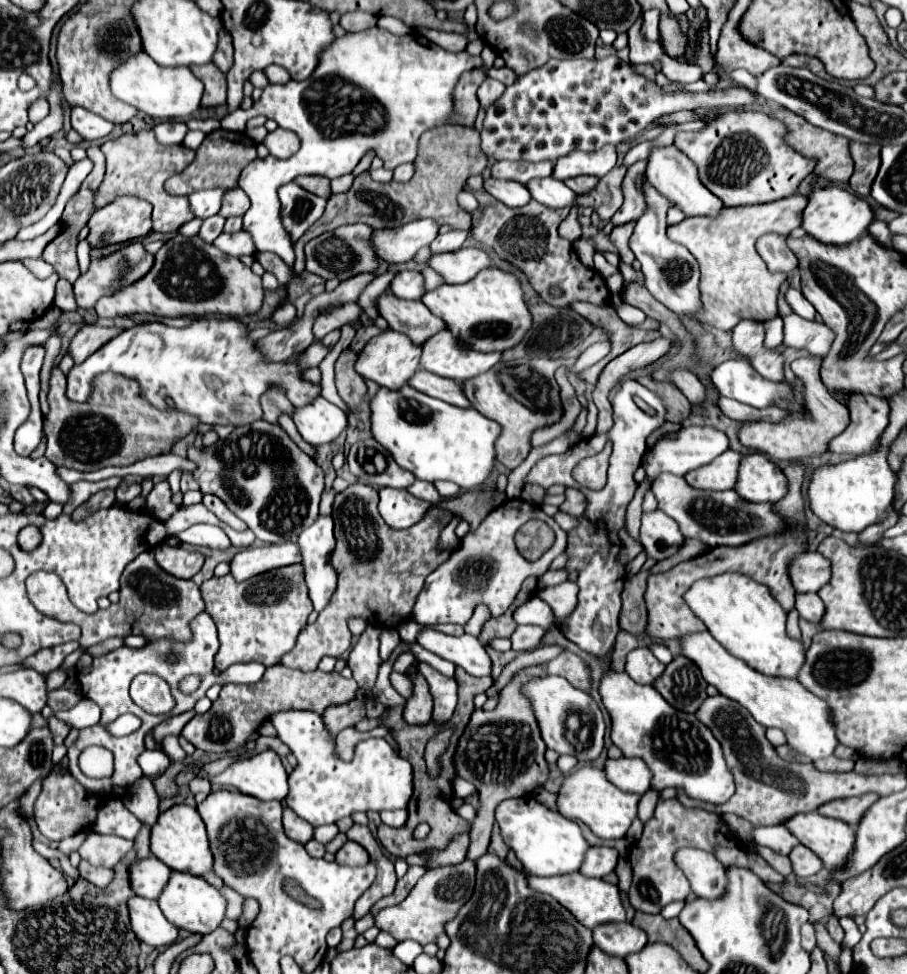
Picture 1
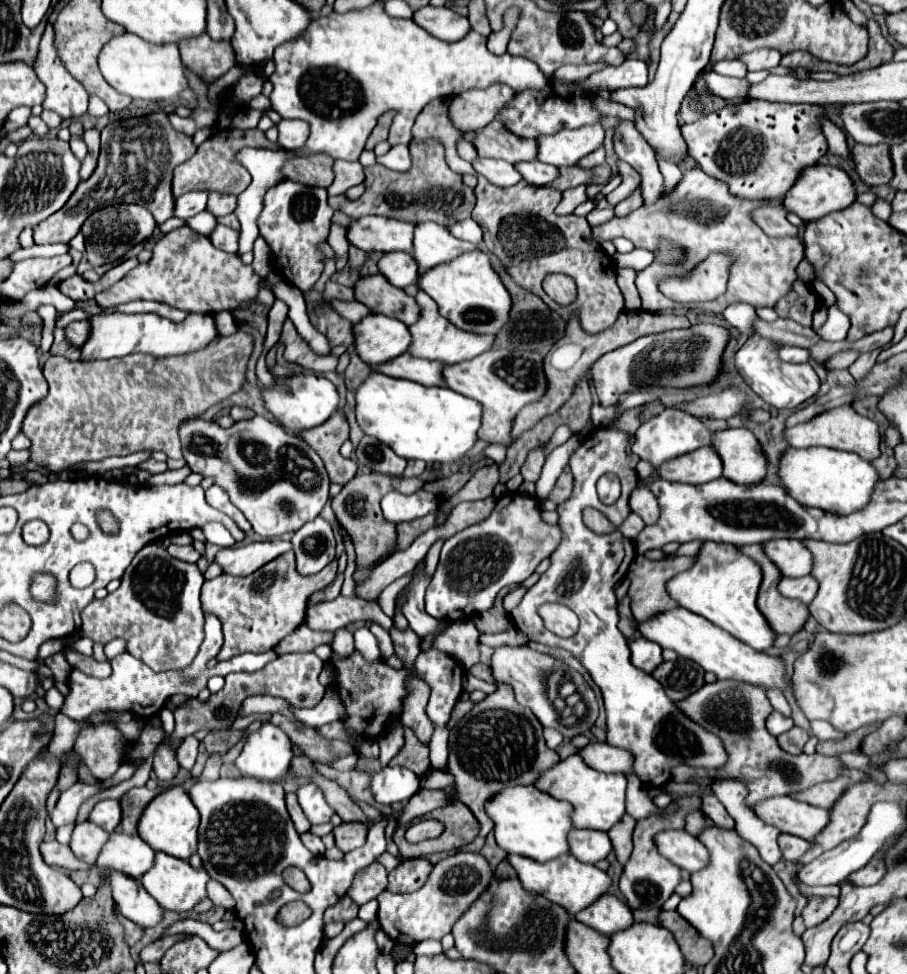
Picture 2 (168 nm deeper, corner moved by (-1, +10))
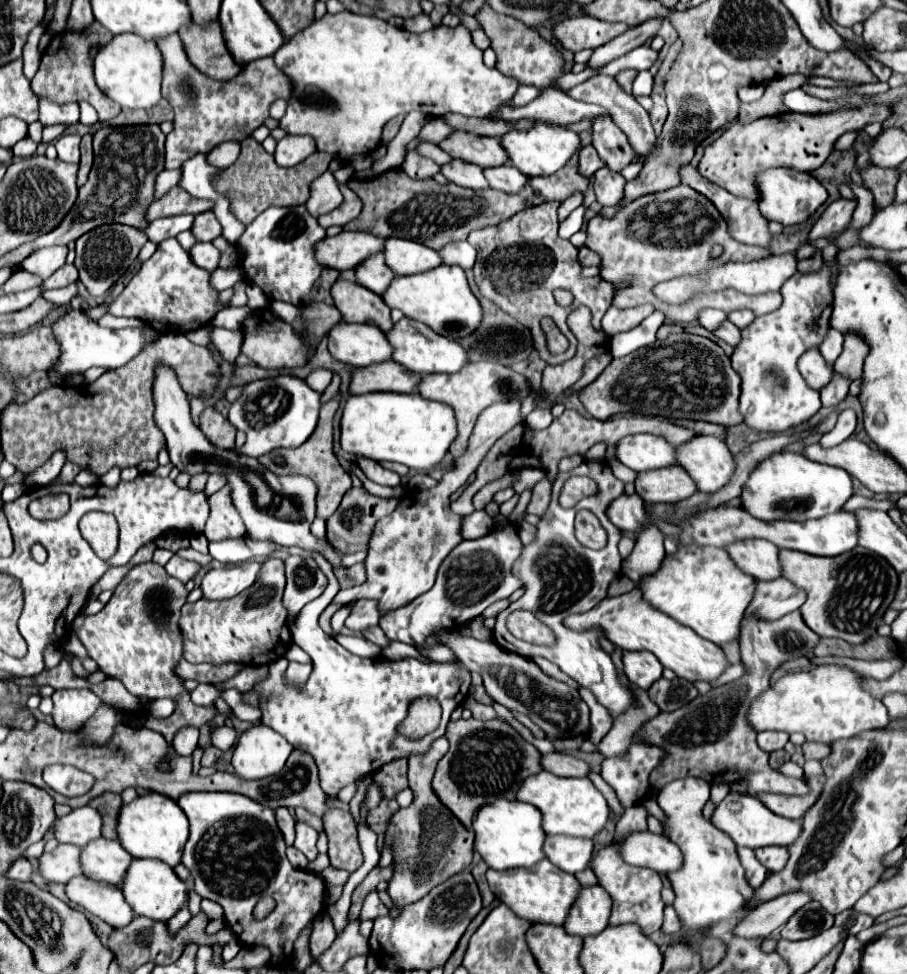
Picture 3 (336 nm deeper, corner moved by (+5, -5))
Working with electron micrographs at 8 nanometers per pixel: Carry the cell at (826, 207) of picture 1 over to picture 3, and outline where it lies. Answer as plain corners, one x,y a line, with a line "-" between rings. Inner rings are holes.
769,168
761,172
761,176
757,176
757,186
761,186
761,214
767,220
775,220
783,226
803,224
829,198
827,188
819,180
815,180
807,172
797,172
791,168

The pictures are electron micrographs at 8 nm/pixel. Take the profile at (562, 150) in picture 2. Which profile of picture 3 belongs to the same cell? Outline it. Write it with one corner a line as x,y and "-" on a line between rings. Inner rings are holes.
537,124
529,132
517,132
511,130
509,134
501,136
501,144
509,152
511,164
519,168
525,176
549,176
557,170
561,170
575,152
581,150
581,140
579,134
573,130
567,130
563,126
549,126
549,124

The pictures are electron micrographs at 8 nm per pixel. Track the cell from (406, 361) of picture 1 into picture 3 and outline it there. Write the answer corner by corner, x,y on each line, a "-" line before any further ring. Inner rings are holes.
339,322
329,330
327,338
331,356
355,368
387,362
393,356
393,346
385,332
371,324

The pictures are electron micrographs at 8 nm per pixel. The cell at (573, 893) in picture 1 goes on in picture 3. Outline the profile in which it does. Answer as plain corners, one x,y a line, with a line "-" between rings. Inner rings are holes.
549,860
537,864
537,868
515,868
515,870
487,870
487,880
497,898
501,898
517,916
535,924
555,924
563,926
571,904
579,896
581,882
563,870
559,870

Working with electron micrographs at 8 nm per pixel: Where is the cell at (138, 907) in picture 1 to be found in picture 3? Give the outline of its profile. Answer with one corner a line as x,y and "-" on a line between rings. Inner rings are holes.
77,876
69,880
67,896
93,916
111,924
113,928
125,928
135,918
131,906
125,902
123,892
117,886
105,882

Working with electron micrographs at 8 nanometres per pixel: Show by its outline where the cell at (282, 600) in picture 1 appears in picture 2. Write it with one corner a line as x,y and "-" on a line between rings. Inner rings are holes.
287,551
247,577
219,575
211,581
205,581
201,589
201,609
203,613
215,615
223,625
225,643
219,651
219,661
247,651
263,653
273,649
283,637
293,633
305,621
309,595
327,587
335,575
337,561
313,577
301,577
295,569
295,553

